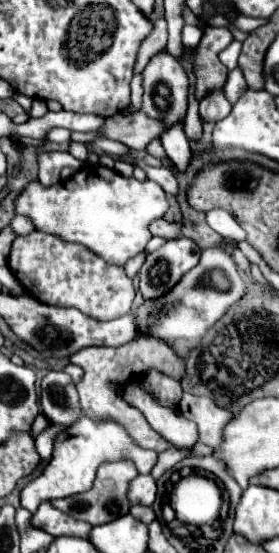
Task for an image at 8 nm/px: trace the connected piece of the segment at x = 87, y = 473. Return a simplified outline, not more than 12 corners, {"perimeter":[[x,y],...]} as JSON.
{"perimeter":[[81,416],[59,432],[53,458],[21,490],[35,512],[87,492],[105,462],[149,474],[158,454],[123,424]]}

